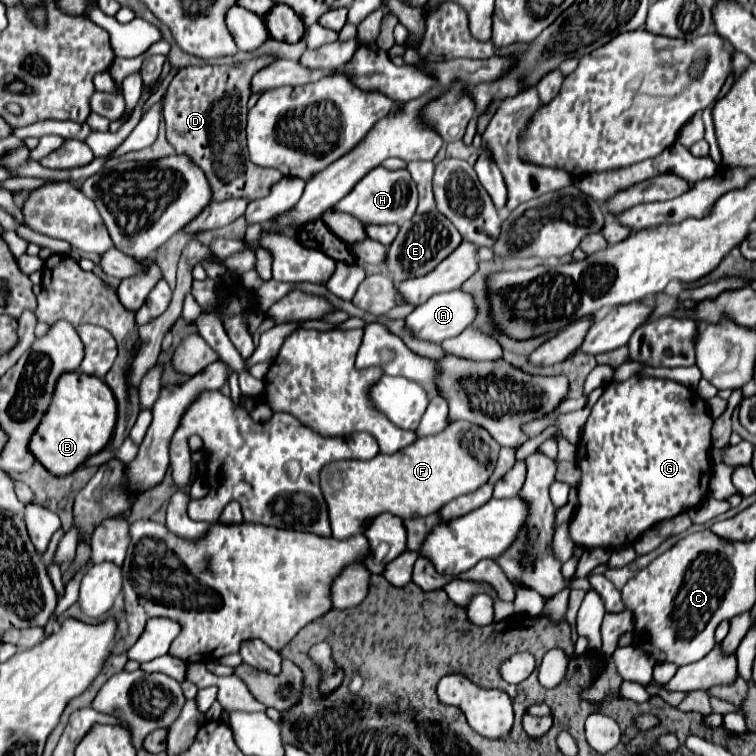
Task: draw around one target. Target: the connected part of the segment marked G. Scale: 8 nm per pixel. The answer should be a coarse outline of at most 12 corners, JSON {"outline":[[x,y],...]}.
{"outline":[[610,383],[576,451],[576,545],[616,549],[708,495],[708,405]]}

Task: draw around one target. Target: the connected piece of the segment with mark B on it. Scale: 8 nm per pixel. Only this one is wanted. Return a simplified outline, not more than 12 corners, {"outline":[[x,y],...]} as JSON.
{"outline":[[62,373],[28,449],[54,475],[102,451],[116,399],[102,379]]}

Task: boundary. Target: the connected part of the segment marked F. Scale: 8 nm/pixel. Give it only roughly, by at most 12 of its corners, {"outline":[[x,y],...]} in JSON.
{"outline":[[480,425],[320,471],[332,537],[436,513],[488,481]]}

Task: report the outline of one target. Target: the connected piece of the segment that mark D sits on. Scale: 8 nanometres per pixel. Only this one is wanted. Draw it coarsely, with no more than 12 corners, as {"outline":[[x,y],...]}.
{"outline":[[272,55],[184,67],[166,139],[214,201],[266,197],[282,177],[248,159],[250,81]]}

